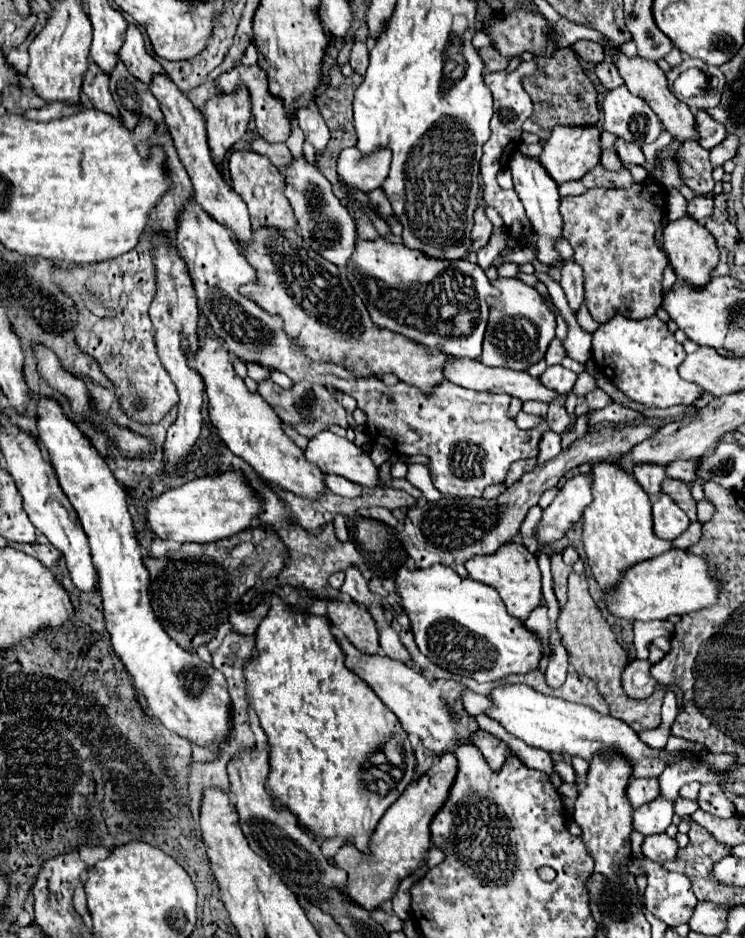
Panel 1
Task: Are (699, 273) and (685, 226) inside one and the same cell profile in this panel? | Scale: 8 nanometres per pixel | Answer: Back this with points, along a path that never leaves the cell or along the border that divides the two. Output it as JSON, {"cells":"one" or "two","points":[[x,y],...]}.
{"cells":"one","points":[[693,249]]}

